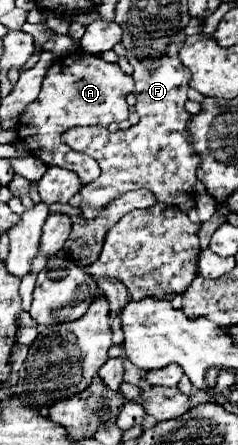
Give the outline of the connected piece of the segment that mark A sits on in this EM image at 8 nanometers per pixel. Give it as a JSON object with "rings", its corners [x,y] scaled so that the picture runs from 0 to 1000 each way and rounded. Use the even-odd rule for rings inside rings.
{"rings":[[[357,115],[256,124],[197,155],[164,218],[80,258],[71,303],[113,321],[130,348],[172,357],[189,371],[290,380],[332,393],[340,416],[374,416],[416,398],[408,362],[290,335],[290,326],[256,317],[256,299],[324,281],[450,285],[466,276],[508,276],[542,263],[542,236],[525,227],[542,209],[559,209],[559,173],[525,169],[492,142],[450,142]]]}

